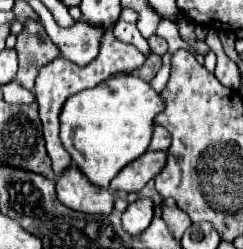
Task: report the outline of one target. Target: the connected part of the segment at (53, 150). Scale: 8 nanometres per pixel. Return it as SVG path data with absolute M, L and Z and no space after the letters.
M108 32L104 38L102 38L102 48L100 48L100 54L96 60L92 60L88 66L76 66L74 62L66 60L66 58L56 58L52 60L48 66L44 66L36 78L36 86L34 86L34 94L36 94L36 102L38 102L38 108L40 108L40 120L42 120L42 126L44 126L44 140L46 140L46 150L48 150L48 156L52 158L52 168L54 168L54 174L60 176L72 162L70 154L64 150L62 142L60 142L60 110L66 102L66 98L70 98L72 94L76 92L82 92L82 90L88 90L88 88L94 88L98 84L102 84L104 80L112 78L114 74L120 74L120 72L132 72L136 70L138 66L144 64L144 54L132 46L132 44L126 44L126 42L120 42L112 32Z

